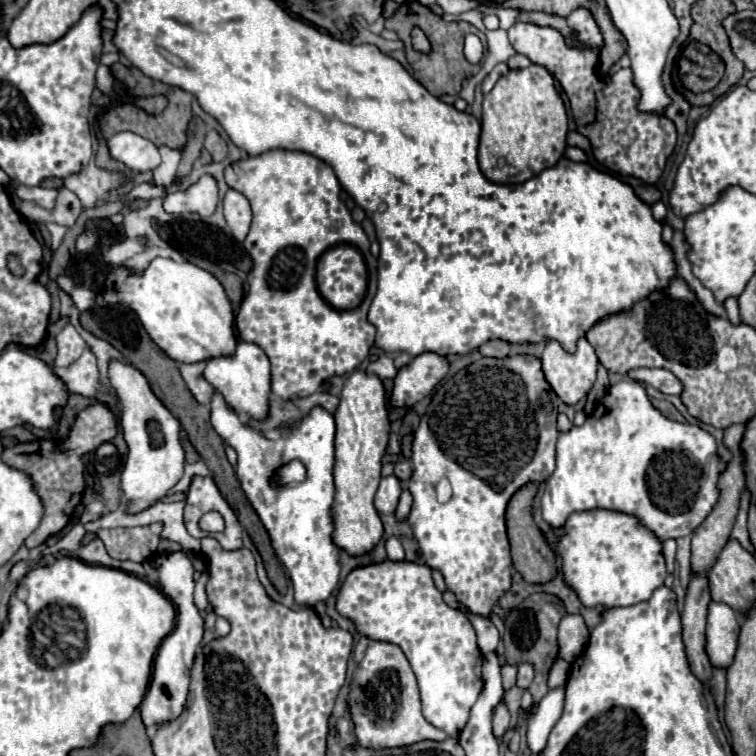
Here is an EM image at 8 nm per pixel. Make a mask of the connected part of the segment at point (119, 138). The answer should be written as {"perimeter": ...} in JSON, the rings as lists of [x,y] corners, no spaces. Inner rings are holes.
{"perimeter":[[[118,132],[108,138],[110,154],[124,162],[128,170],[154,170],[160,164],[160,152],[158,146],[132,132]]]}

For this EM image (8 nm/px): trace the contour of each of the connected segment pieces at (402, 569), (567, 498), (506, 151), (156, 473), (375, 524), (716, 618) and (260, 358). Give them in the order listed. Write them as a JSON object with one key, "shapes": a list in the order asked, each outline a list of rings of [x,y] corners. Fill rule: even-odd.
{"shapes":[[[[384,560],[378,564],[358,566],[354,568],[346,580],[342,582],[338,596],[336,596],[336,610],[342,618],[354,622],[356,632],[364,638],[376,642],[390,642],[402,648],[404,656],[408,658],[418,682],[420,682],[420,696],[422,696],[422,714],[424,718],[444,730],[450,738],[458,738],[460,730],[466,726],[470,718],[470,708],[478,700],[482,692],[482,662],[484,656],[476,644],[476,632],[464,612],[450,608],[444,600],[440,590],[432,580],[432,570],[428,566],[420,566],[416,562],[394,562]]],[[[638,382],[610,386],[582,426],[560,432],[556,470],[546,482],[542,516],[558,528],[568,514],[592,508],[614,508],[638,516],[660,540],[690,534],[718,500],[716,478],[724,464],[716,456],[710,432],[660,414]],[[654,464],[654,488],[648,470]]],[[[532,64],[524,70],[510,70],[508,76],[502,76],[490,94],[484,96],[482,104],[482,134],[478,146],[478,164],[482,174],[494,184],[522,184],[542,170],[552,168],[566,150],[568,134],[568,114],[560,92],[556,90],[554,78],[550,72],[538,64]]],[[[110,360],[108,364],[110,386],[114,388],[120,400],[120,426],[124,432],[124,440],[128,444],[128,460],[122,470],[122,492],[128,500],[128,510],[138,512],[158,502],[168,490],[180,480],[184,468],[184,450],[180,444],[180,422],[172,416],[172,412],[154,396],[148,386],[146,376],[134,368],[132,364],[124,364],[120,360]],[[156,420],[162,428],[162,444],[152,442],[146,430],[146,422]]],[[[364,370],[352,372],[346,380],[340,396],[336,420],[336,466],[334,466],[334,484],[336,498],[332,506],[334,516],[334,542],[336,546],[348,550],[350,554],[364,554],[370,550],[382,536],[382,522],[372,504],[376,488],[380,484],[382,454],[388,446],[388,412],[384,386],[376,376],[368,376]]],[[[710,602],[708,604],[708,626],[706,626],[706,646],[708,656],[714,666],[728,668],[738,642],[738,616],[736,612],[724,602]]],[[[238,342],[236,356],[230,358],[212,358],[206,362],[204,378],[224,394],[228,406],[236,412],[244,412],[250,418],[264,420],[270,414],[270,392],[272,392],[272,374],[270,374],[270,360],[264,350],[256,344]]]]}

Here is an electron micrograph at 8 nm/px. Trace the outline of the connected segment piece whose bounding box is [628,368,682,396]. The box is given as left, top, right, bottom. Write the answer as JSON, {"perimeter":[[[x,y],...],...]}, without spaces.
{"perimeter":[[[638,368],[638,370],[628,372],[628,376],[632,380],[644,382],[644,384],[660,390],[662,394],[676,394],[678,396],[680,390],[682,390],[680,380],[672,372],[668,372],[664,368]]]}

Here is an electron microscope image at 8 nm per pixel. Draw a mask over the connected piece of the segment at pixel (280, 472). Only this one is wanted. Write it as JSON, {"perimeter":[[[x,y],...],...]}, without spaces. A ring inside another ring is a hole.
{"perimeter":[[[292,460],[280,468],[276,468],[270,484],[272,486],[290,486],[306,480],[306,466],[300,460]]]}

